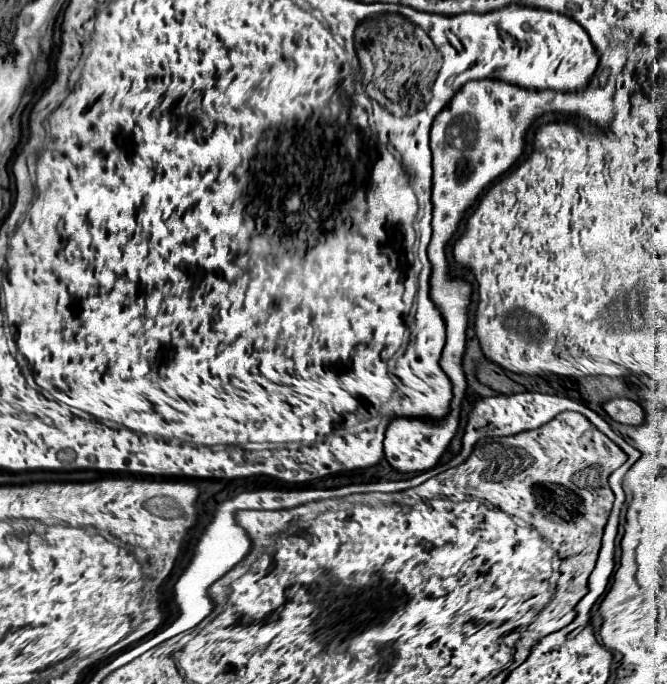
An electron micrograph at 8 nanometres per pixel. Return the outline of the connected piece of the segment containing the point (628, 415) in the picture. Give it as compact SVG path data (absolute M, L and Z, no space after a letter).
M613 398L603 406L603 410L619 424L643 424L645 420L645 410L627 398Z

